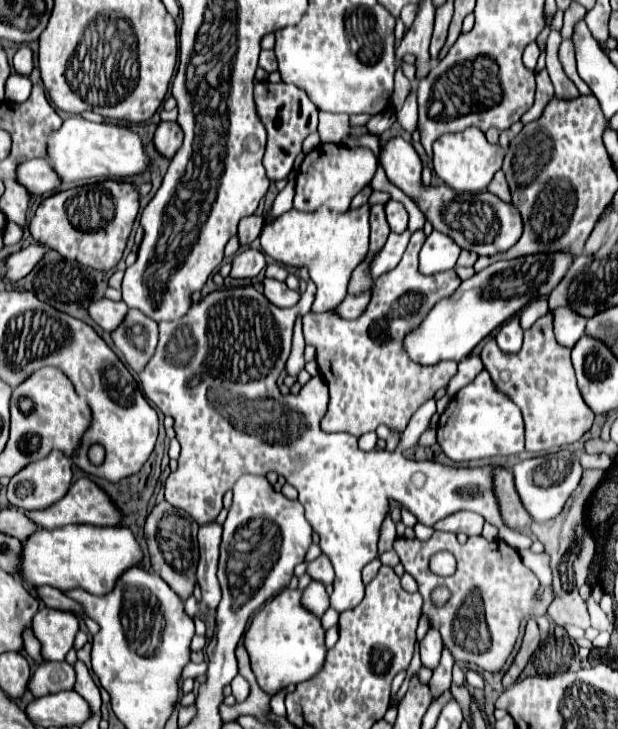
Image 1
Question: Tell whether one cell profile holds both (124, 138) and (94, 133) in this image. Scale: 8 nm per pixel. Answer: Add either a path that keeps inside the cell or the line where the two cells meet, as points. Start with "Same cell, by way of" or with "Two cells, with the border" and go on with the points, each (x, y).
Same cell, by way of (117, 134)

